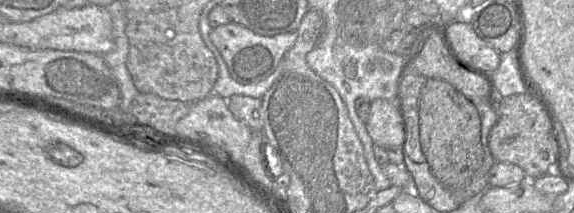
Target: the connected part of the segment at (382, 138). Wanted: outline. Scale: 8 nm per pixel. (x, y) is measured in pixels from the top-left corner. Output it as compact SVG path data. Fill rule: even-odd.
M375 99L370 103L366 130L375 145L382 148L403 146L405 127L395 100Z

